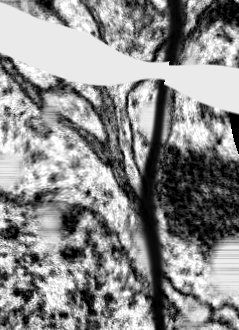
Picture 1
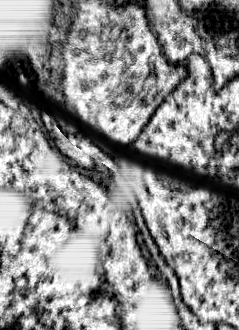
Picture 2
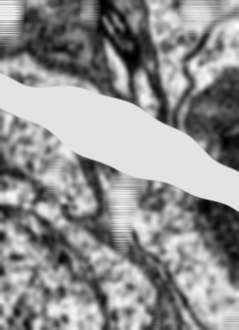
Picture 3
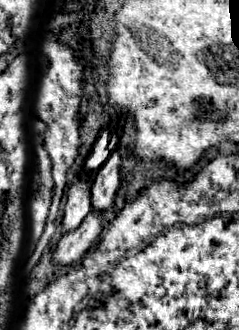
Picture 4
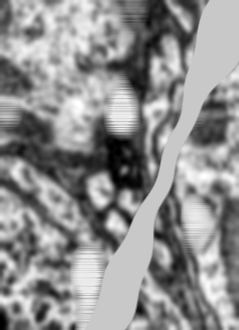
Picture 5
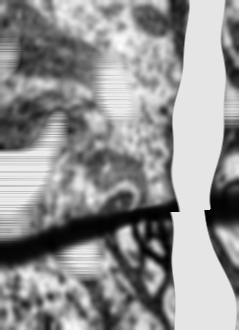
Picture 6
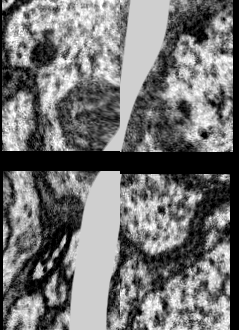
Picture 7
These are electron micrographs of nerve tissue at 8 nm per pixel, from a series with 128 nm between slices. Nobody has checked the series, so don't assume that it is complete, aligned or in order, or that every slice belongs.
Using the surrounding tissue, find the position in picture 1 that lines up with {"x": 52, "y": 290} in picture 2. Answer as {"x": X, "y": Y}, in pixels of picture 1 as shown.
{"x": 98, "y": 293}

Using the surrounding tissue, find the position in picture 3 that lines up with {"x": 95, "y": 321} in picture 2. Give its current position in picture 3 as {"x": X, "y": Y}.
{"x": 91, "y": 322}

